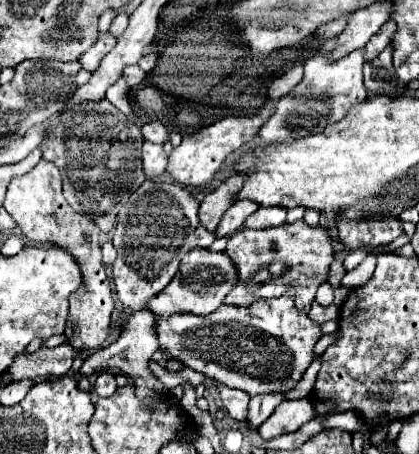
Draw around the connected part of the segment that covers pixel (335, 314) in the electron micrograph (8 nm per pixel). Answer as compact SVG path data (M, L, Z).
M313 301L308 315L313 321L322 324L326 321L337 319L340 315L340 308L334 304L322 307L316 301Z

